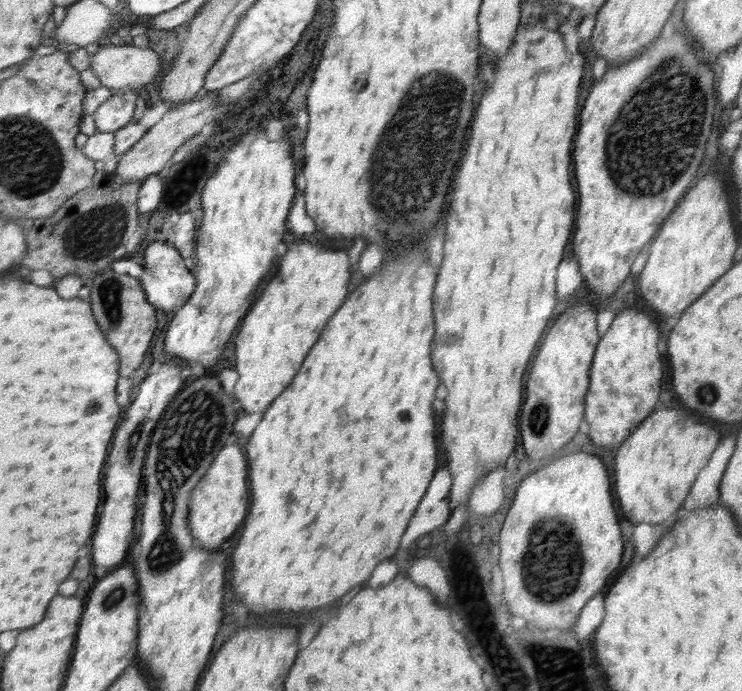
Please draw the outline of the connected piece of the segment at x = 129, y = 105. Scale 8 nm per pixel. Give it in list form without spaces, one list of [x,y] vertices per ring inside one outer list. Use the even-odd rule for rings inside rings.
[[[112,93],[93,114],[98,132],[111,132],[126,126],[134,114],[135,102],[123,98],[123,95]]]

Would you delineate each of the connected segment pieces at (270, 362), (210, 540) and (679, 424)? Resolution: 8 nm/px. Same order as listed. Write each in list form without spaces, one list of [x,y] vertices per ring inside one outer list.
[[[293,240],[285,244],[287,248],[282,249],[280,268],[266,284],[266,288],[262,289],[260,300],[252,302],[252,308],[245,314],[235,339],[236,372],[240,374],[240,380],[235,384],[232,397],[237,403],[237,409],[247,414],[266,412],[272,401],[292,382],[294,374],[300,370],[300,364],[308,356],[308,350],[320,338],[320,332],[324,330],[326,322],[346,300],[349,295],[347,286],[356,276],[356,272],[349,271],[350,260],[346,250],[326,250],[311,240],[309,242]]]
[[[235,439],[224,446],[216,456],[206,476],[196,484],[189,498],[189,527],[199,548],[215,552],[222,543],[233,536],[235,530],[243,524],[250,506],[248,461],[244,457]]]
[[[660,408],[652,412],[619,446],[614,458],[614,490],[624,520],[634,524],[649,522],[661,528],[674,520],[682,512],[692,483],[708,464],[718,442],[720,436],[712,424],[702,424],[684,410]]]

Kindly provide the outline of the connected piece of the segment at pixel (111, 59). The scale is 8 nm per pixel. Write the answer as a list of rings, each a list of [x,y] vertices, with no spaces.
[[[108,40],[105,43],[91,49],[91,69],[101,80],[101,86],[109,89],[135,88],[144,84],[150,84],[158,74],[164,72],[160,67],[158,53],[148,47],[136,47],[116,40]]]

